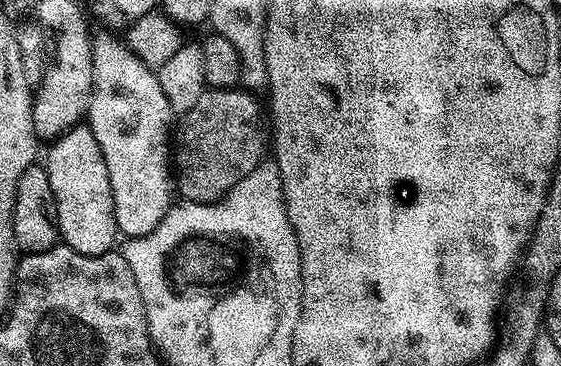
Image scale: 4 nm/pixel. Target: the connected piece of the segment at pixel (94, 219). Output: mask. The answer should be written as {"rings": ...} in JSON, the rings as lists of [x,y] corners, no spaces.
{"rings":[[[78,125],[52,140],[50,147],[53,148],[43,159],[43,166],[51,181],[51,193],[55,193],[57,224],[64,246],[84,255],[101,255],[104,251],[114,250],[116,243],[113,242],[119,239],[115,201],[99,141],[95,141],[87,125]]]}

